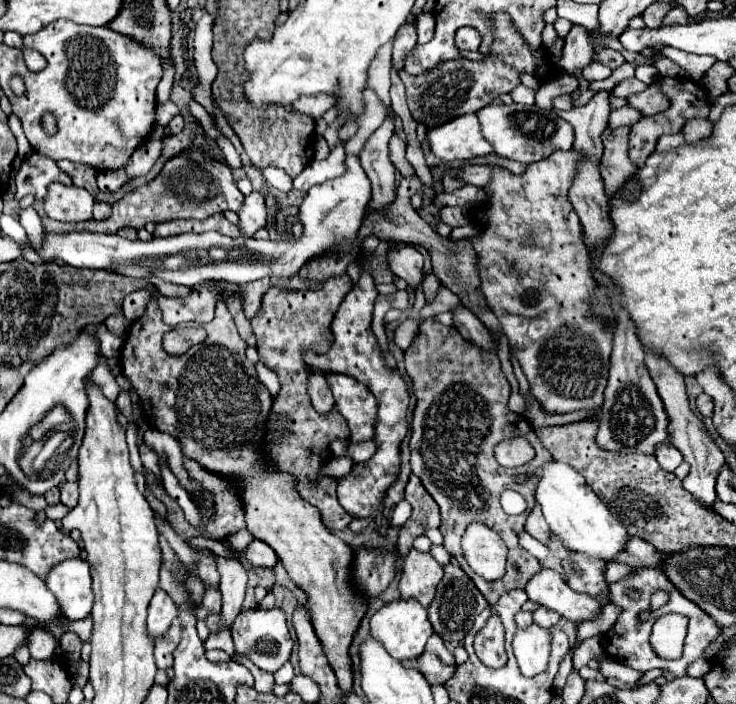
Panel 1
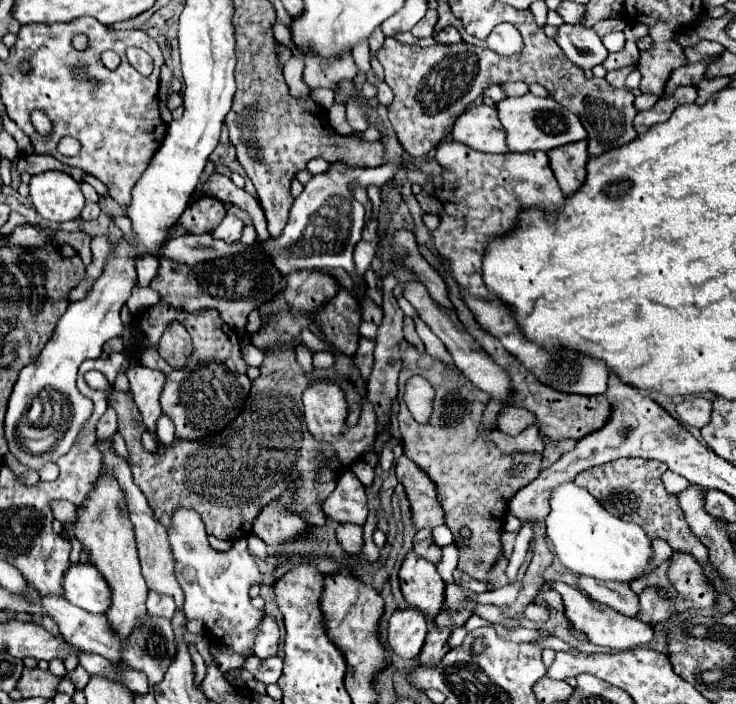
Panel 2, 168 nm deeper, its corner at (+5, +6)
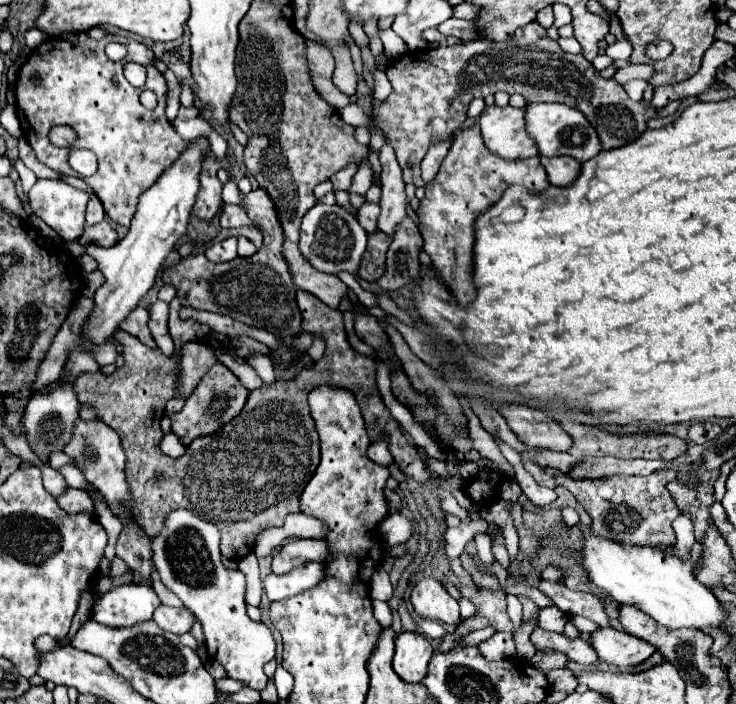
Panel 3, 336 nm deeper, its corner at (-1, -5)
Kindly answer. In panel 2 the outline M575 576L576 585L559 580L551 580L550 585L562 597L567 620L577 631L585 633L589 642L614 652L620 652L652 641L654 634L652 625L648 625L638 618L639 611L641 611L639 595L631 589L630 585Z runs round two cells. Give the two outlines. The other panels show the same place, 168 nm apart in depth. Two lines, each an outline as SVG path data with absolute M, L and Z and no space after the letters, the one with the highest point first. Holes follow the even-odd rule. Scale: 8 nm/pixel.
M575 576L577 587L590 599L607 605L607 607L621 613L624 617L638 618L639 611L641 611L639 595L631 589L630 585L598 581L586 576Z
M551 580L550 585L554 591L558 591L564 604L564 614L577 631L585 633L587 640L599 647L605 647L614 652L634 649L649 643L653 639L652 625L644 623L639 618L624 617L621 613L613 611L607 605L603 605L590 599L575 584Z

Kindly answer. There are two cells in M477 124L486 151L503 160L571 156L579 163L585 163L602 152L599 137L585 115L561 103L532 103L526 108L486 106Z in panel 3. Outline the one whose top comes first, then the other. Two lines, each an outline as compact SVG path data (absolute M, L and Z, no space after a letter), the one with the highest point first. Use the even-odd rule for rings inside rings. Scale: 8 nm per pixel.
M532 103L524 109L524 131L533 139L540 157L571 156L579 163L585 163L602 152L591 123L576 108L561 103Z
M486 106L478 126L486 151L503 160L540 156L533 139L524 131L524 108Z

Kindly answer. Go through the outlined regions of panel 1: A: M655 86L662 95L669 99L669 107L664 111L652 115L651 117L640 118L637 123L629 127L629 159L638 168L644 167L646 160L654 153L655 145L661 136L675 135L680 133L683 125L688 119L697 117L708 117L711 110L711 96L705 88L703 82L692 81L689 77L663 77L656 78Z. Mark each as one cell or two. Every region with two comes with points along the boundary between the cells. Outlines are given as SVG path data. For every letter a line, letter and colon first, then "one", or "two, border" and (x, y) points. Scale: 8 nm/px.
A: one

